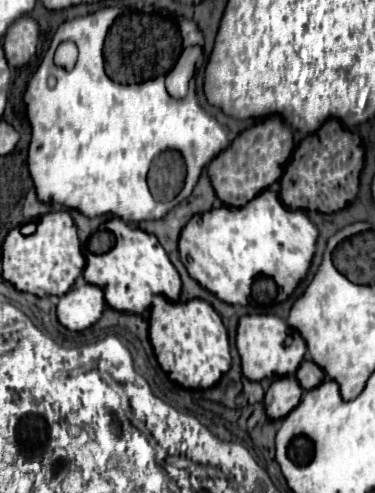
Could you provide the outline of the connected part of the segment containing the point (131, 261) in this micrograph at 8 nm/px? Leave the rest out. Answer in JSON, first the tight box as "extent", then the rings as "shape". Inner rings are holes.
{"extent":[84,218,180,314],"shape":[[[112,218],[104,230],[92,234],[86,242],[84,256],[86,268],[84,278],[88,284],[102,288],[106,304],[118,312],[144,314],[150,310],[152,296],[160,294],[172,302],[180,296],[180,274],[168,260],[168,254],[160,246],[154,234],[148,234],[138,228],[130,228],[124,220]]]}

